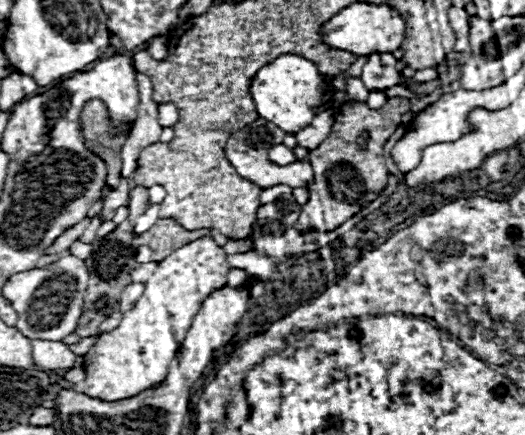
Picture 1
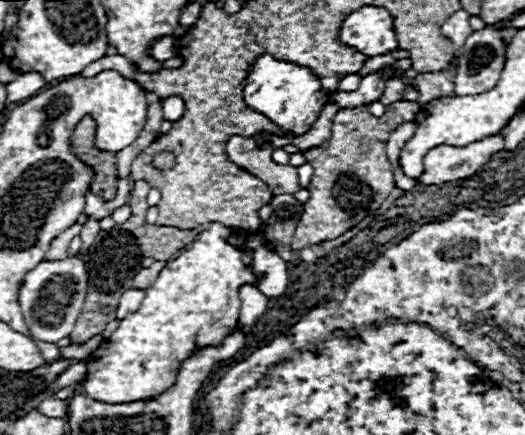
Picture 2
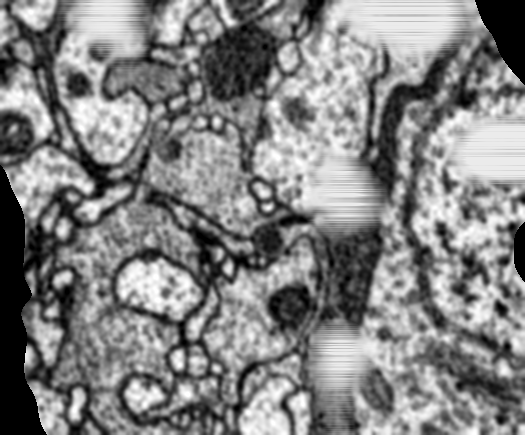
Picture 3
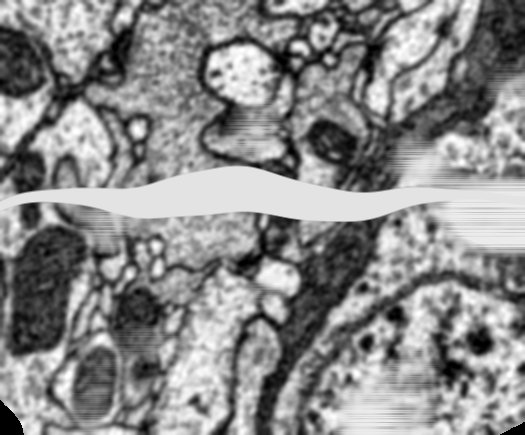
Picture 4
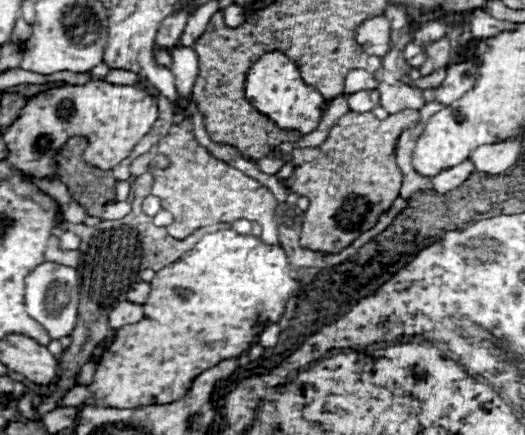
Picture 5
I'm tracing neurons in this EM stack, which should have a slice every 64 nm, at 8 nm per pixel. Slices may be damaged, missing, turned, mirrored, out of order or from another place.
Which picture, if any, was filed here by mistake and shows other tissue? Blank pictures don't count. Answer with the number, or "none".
none

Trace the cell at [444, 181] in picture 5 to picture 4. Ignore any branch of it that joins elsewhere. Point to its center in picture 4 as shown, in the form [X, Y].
[415, 87]

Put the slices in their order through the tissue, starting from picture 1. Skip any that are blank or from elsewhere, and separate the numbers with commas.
1, 4, 2, 3, 5

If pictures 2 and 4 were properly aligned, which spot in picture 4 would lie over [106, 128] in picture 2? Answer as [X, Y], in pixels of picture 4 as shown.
[84, 176]

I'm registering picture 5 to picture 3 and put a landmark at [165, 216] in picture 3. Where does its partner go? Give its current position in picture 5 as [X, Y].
[220, 131]

